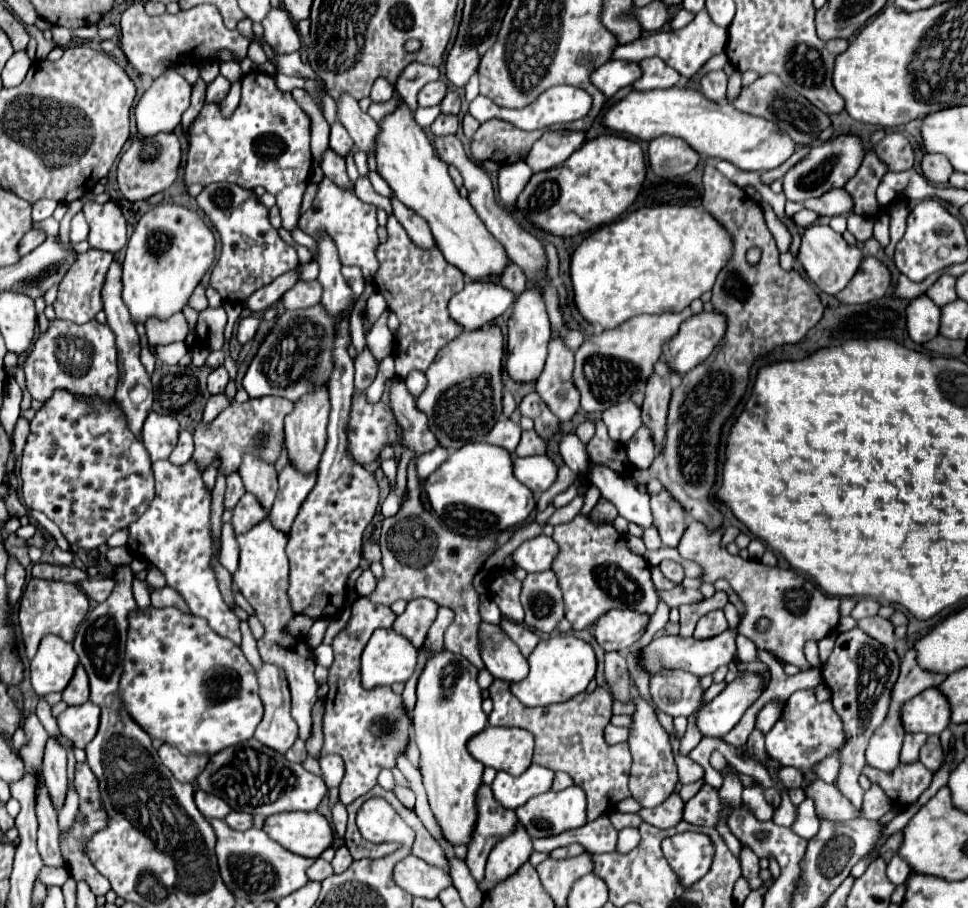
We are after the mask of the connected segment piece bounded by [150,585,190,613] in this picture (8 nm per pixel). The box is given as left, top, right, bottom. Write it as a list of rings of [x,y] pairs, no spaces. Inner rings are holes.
[[[168,585],[162,587],[162,589],[152,591],[150,597],[152,597],[154,607],[176,607],[176,609],[182,609],[182,611],[190,613],[186,601],[182,601],[182,595],[176,589],[170,589]]]

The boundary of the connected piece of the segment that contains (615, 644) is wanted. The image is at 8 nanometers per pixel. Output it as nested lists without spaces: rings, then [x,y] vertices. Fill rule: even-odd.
[[[612,609],[610,613],[604,613],[604,617],[598,617],[598,621],[590,625],[590,631],[598,645],[606,653],[610,653],[628,649],[632,643],[636,643],[642,637],[646,625],[646,615],[640,615],[630,609]]]

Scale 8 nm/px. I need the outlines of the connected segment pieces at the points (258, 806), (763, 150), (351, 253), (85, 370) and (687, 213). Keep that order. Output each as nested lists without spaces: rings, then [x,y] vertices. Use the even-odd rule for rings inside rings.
[[[256,739],[222,749],[222,753],[214,753],[196,783],[202,791],[224,799],[234,811],[262,817],[284,811],[314,811],[328,793],[328,787],[320,777],[298,763],[290,763],[284,755],[272,751]]]
[[[670,87],[652,91],[632,91],[624,99],[606,107],[602,123],[618,133],[628,133],[642,141],[652,141],[658,135],[682,137],[700,155],[730,161],[742,171],[770,171],[780,167],[796,149],[794,141],[764,117],[742,113],[728,103],[714,103],[702,97],[702,91],[692,87]]]
[[[322,179],[320,187],[318,187],[318,195],[316,201],[312,205],[312,209],[308,209],[302,217],[300,217],[300,229],[304,233],[308,233],[310,237],[318,237],[320,233],[330,235],[330,239],[334,241],[336,249],[338,249],[338,257],[342,261],[342,265],[358,265],[364,271],[366,281],[372,281],[374,273],[378,271],[378,257],[376,257],[376,249],[380,245],[378,235],[376,235],[376,207],[370,203],[360,201],[352,191],[344,191],[338,185],[334,185],[330,179]]]
[[[56,319],[50,323],[50,329],[36,339],[32,351],[26,355],[24,373],[28,391],[36,401],[44,403],[56,389],[64,389],[74,395],[100,397],[102,401],[110,403],[118,383],[114,331],[94,319],[84,325]]]
[[[692,205],[642,207],[610,225],[600,227],[574,251],[570,275],[576,307],[590,323],[598,323],[604,329],[614,329],[616,325],[642,313],[656,315],[682,311],[702,293],[712,289],[722,265],[730,261],[732,251],[734,241],[730,241],[730,233],[726,233],[724,225],[704,209]]]

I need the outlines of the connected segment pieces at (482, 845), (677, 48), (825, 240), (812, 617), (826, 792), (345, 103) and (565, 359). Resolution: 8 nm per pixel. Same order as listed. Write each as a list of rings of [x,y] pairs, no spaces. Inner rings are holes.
[[[482,785],[478,791],[478,801],[476,801],[478,817],[474,825],[474,833],[468,845],[466,853],[466,863],[476,881],[484,877],[484,865],[494,849],[494,845],[510,835],[514,827],[518,825],[518,817],[510,809],[502,809],[498,801],[494,801],[490,785]]]
[[[702,9],[692,23],[688,23],[686,27],[678,29],[678,31],[658,31],[652,33],[648,37],[638,37],[632,43],[626,45],[618,45],[612,53],[612,59],[626,59],[626,61],[642,61],[648,57],[660,57],[666,65],[670,65],[672,69],[676,69],[682,77],[690,79],[692,75],[696,75],[702,65],[714,57],[724,53],[726,49],[726,41],[728,41],[728,29],[714,25],[714,21],[710,19],[710,15]]]
[[[810,225],[804,229],[802,233],[802,243],[800,243],[800,251],[798,251],[798,261],[802,263],[808,279],[824,293],[836,295],[838,291],[842,291],[848,281],[854,277],[854,273],[858,271],[860,263],[862,263],[864,255],[858,247],[848,245],[840,233],[836,233],[834,229],[830,229],[828,225]]]
[[[692,521],[678,549],[662,547],[658,551],[646,551],[644,557],[648,559],[650,565],[658,565],[664,559],[674,559],[684,567],[686,577],[694,577],[694,579],[700,579],[700,571],[703,569],[700,579],[702,584],[714,584],[716,579],[724,577],[746,605],[746,615],[738,625],[738,633],[746,635],[752,643],[756,643],[756,647],[772,651],[782,663],[792,663],[800,667],[800,671],[810,669],[812,665],[808,661],[800,661],[804,657],[804,643],[820,641],[834,631],[840,619],[840,599],[828,597],[824,591],[812,585],[810,579],[798,575],[794,569],[768,567],[754,559],[742,559],[740,555],[730,555],[726,547],[722,547],[724,528],[706,529],[706,525],[702,525],[700,521]],[[760,617],[766,617],[770,621],[770,627],[766,633],[758,631],[756,627]]]
[[[814,781],[804,789],[804,793],[814,799],[818,817],[830,821],[852,821],[860,817],[860,811],[854,809],[854,805],[842,793],[838,793],[834,785],[828,785],[824,781]]]
[[[348,93],[338,101],[338,121],[348,129],[356,147],[368,155],[374,155],[374,145],[378,137],[378,123],[364,111],[360,111],[358,101]]]
[[[564,333],[552,335],[548,345],[546,367],[536,381],[536,393],[546,401],[560,421],[570,421],[580,407],[580,393],[572,383],[574,351],[564,343]]]

